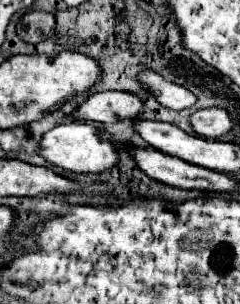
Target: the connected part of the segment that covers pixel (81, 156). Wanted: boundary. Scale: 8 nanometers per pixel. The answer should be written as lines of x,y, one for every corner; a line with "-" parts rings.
62,123
42,135
38,143
38,153
48,163
72,173
102,173
116,165
118,147
108,139
102,139
100,135
102,133
88,123

